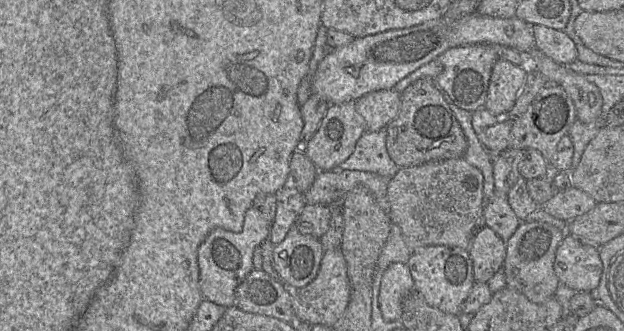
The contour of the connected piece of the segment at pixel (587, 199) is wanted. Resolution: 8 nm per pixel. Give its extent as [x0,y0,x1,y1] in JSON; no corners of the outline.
[540,186,596,222]

